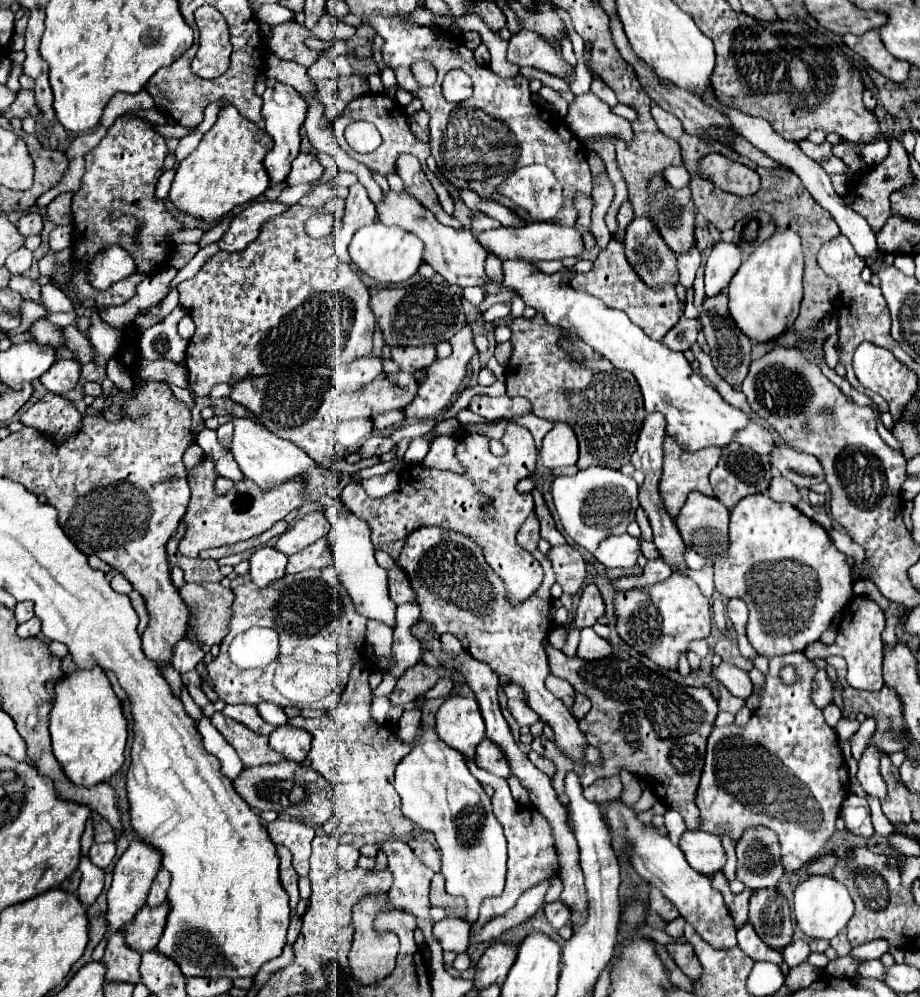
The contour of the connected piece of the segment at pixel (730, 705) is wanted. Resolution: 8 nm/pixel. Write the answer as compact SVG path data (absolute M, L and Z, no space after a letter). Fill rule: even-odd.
M720 685L720 687L718 687L718 691L720 691L720 699L718 699L720 711L728 711L728 713L736 715L736 713L744 707L744 699L734 697L734 695L724 687L724 685Z

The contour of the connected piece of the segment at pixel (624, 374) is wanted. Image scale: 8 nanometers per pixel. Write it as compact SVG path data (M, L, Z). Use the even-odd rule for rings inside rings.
M534 315L532 319L516 317L510 323L510 331L514 347L506 367L506 389L510 387L510 397L526 397L536 417L564 421L574 429L580 443L578 469L592 465L620 469L626 465L646 417L636 377L630 371L610 365L606 357L590 349L578 335L548 325L542 321L542 315Z

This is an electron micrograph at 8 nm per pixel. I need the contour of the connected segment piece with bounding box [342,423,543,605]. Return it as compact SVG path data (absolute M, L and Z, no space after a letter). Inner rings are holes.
M510 423L508 429L506 429L506 435L502 437L502 443L506 445L508 455L494 457L488 451L488 437L482 437L480 433L462 433L462 431L456 431L454 437L458 441L456 459L460 461L460 465L464 467L466 473L460 475L460 473L454 473L454 471L428 469L422 463L410 463L410 465L404 465L404 469L400 471L402 481L398 483L398 489L394 489L394 493L390 493L390 497L372 499L372 497L368 497L368 493L362 489L360 483L348 483L344 487L344 491L342 491L344 503L354 515L358 515L360 519L370 523L370 527L372 527L372 543L376 547L378 545L388 545L392 541L406 539L414 529L424 527L424 525L446 527L446 529L458 531L458 533L462 533L466 537L474 539L482 547L486 563L494 569L498 577L502 577L504 585L506 585L506 599L510 601L510 605L518 605L518 603L526 601L528 597L532 597L532 593L539 588L543 579L543 569L540 563L516 543L518 527L534 511L532 495L516 491L516 483L520 479L524 479L524 477L530 477L534 473L534 469L536 469L534 439L532 439L528 429Z

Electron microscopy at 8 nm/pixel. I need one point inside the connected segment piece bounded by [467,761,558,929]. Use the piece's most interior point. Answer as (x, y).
(531, 858)

